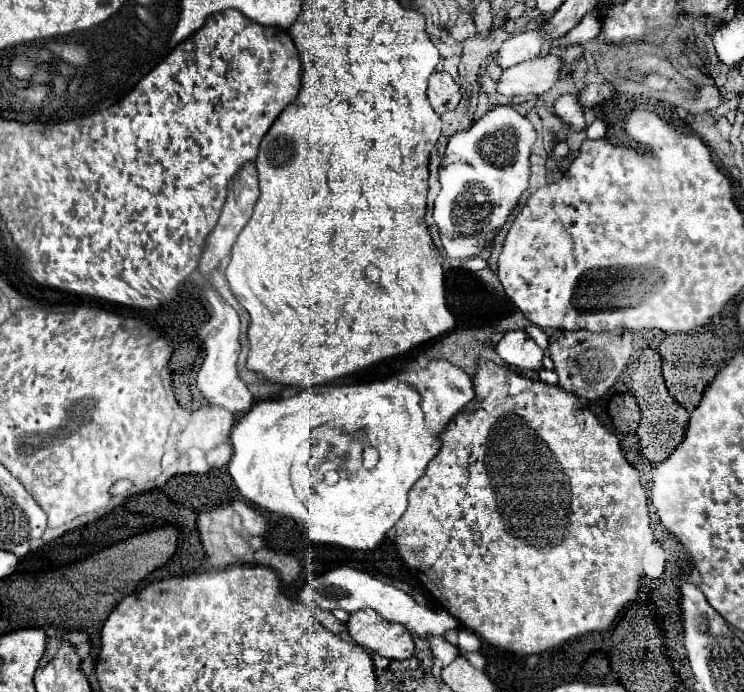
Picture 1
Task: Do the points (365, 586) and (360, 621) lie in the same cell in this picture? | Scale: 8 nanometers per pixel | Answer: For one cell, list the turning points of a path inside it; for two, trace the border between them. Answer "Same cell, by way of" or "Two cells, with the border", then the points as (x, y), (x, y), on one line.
Two cells, with the border (350, 614), (360, 609), (370, 608), (377, 611), (381, 618), (386, 618), (392, 623), (400, 623)

